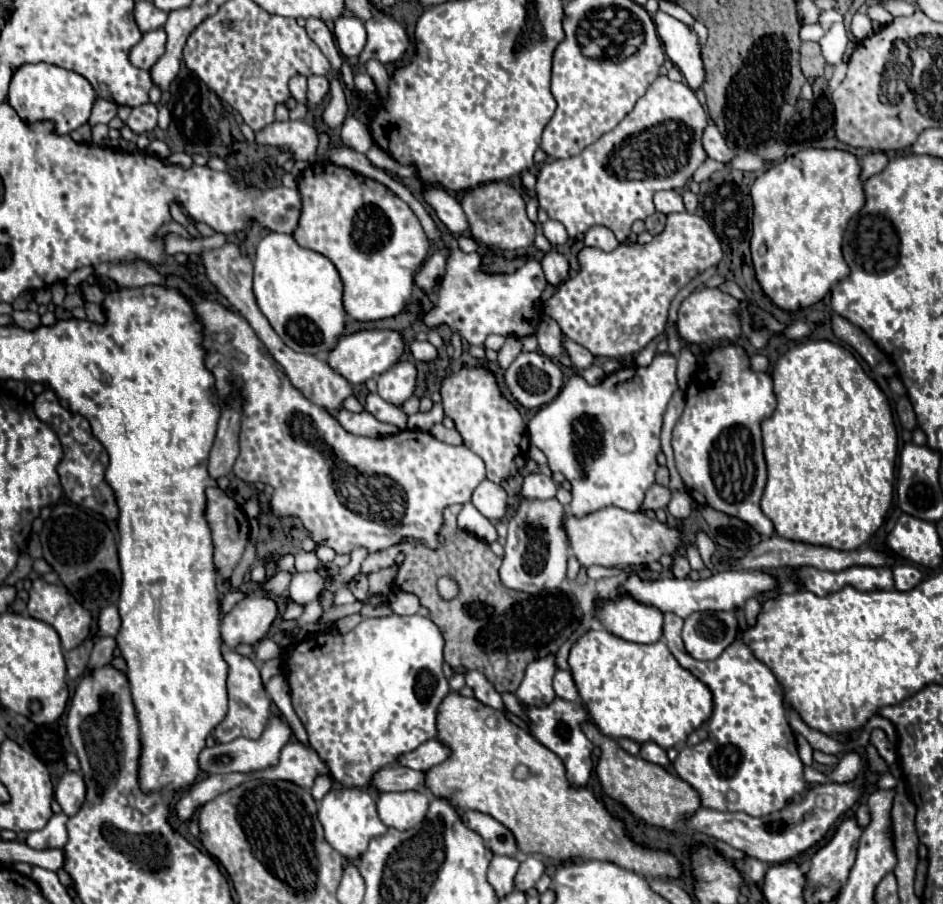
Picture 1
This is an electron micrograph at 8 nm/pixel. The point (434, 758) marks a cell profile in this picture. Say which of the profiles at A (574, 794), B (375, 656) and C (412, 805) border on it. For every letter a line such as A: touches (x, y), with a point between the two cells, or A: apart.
A: touches (443, 760)
B: touches (415, 748)
C: apart

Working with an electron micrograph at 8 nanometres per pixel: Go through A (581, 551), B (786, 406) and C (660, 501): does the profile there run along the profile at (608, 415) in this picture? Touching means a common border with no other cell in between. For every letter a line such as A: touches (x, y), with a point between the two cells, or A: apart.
A: touches (603, 508)
B: apart
C: touches (644, 496)

